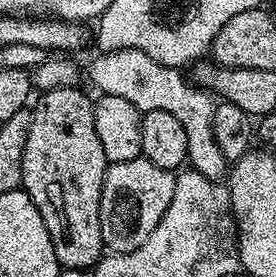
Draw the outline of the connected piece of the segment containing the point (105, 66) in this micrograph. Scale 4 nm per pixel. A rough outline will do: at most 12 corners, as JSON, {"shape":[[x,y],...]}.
{"shape":[[138,49],[105,51],[86,75],[100,95],[186,129],[188,163],[217,181],[217,100]]}

